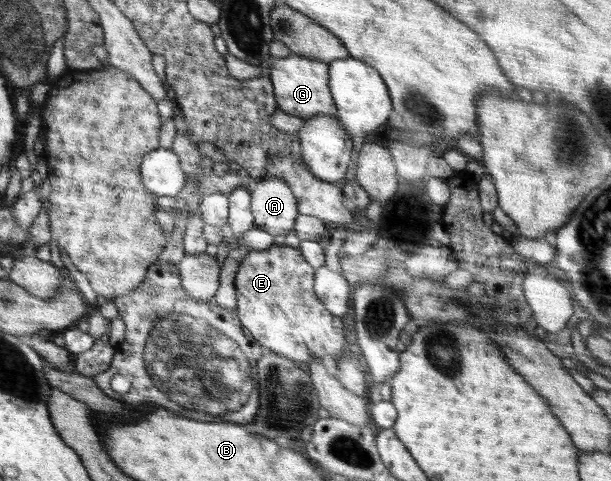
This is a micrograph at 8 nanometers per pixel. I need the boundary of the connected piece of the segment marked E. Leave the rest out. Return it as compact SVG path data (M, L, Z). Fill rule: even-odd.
M274 245L261 251L251 250L241 259L241 265L235 275L236 312L240 322L249 329L259 346L284 355L297 365L301 362L309 365L315 358L332 363L347 356L343 317L337 317L325 309L323 302L314 292L314 277L314 271L309 263L305 262L301 250L285 245Z

